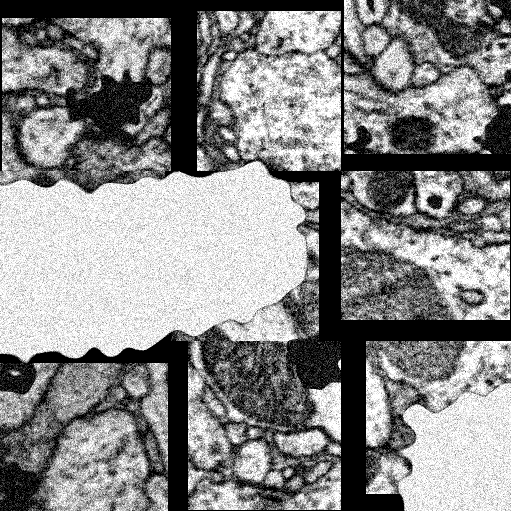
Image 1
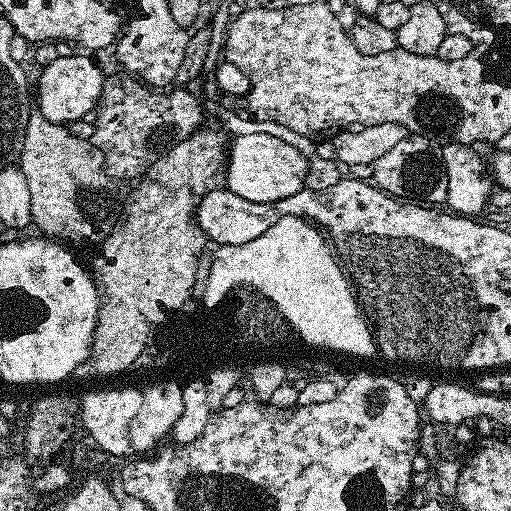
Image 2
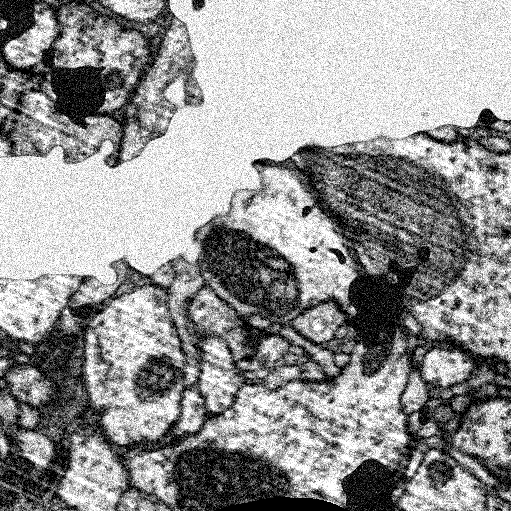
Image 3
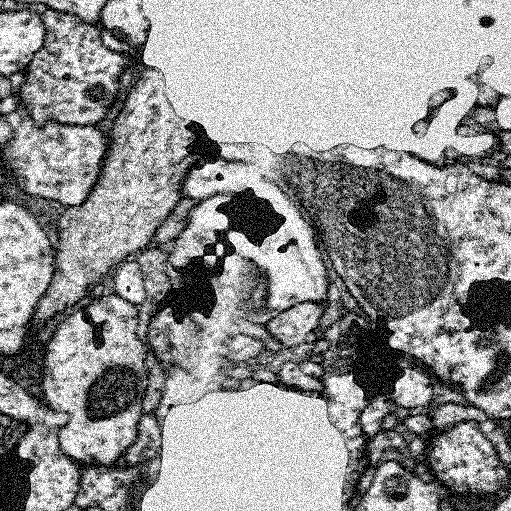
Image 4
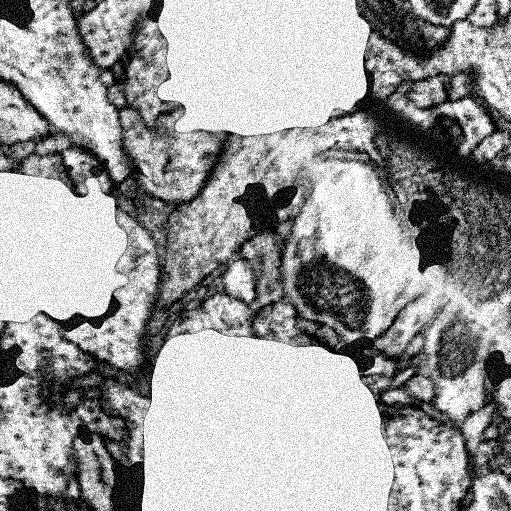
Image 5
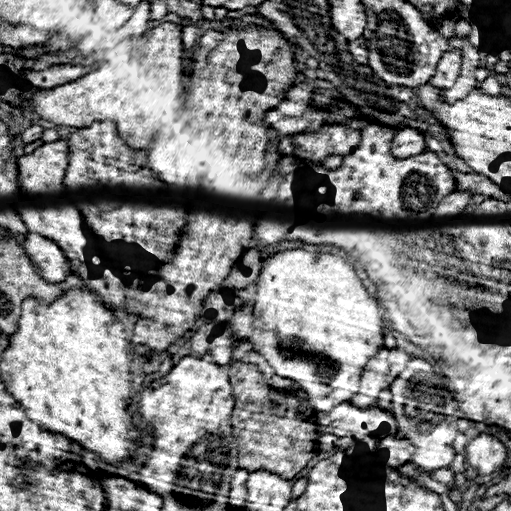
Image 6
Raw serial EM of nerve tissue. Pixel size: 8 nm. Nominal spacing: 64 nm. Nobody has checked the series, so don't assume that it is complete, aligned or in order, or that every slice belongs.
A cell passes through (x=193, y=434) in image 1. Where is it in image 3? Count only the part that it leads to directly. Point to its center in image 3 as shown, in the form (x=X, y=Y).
(x=220, y=381)

